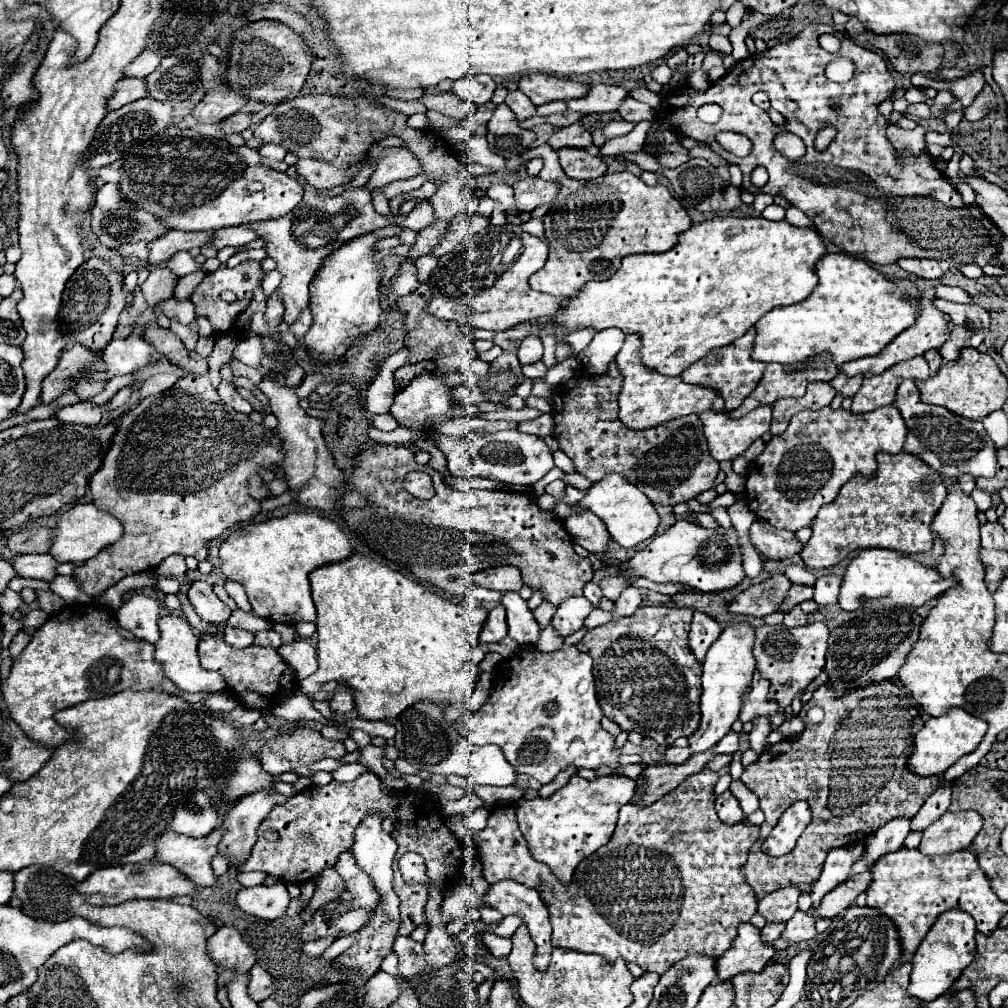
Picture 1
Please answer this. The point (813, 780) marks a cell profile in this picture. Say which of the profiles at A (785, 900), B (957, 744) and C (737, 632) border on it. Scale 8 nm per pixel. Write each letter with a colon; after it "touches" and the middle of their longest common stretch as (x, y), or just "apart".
A: touches (781, 887)
B: touches (914, 772)
C: apart

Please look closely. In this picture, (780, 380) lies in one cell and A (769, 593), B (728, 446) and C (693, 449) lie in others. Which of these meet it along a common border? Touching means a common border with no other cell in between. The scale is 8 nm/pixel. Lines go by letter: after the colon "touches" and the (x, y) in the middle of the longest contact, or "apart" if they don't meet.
A: apart
B: touches (748, 412)
C: apart

